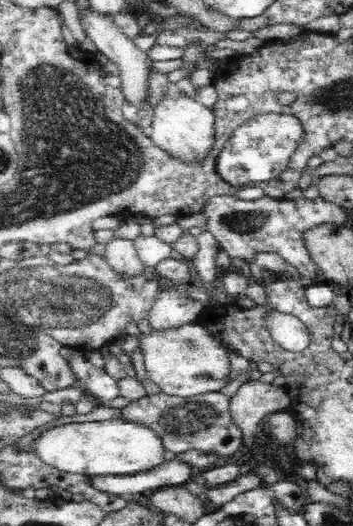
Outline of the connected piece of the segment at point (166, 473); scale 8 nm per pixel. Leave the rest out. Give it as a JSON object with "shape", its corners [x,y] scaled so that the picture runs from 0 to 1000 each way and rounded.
{"shape":[[[467,875],[456,884],[382,903],[258,903],[258,924],[326,941],[399,937],[462,926],[513,924],[547,903],[547,888],[501,875]]]}

